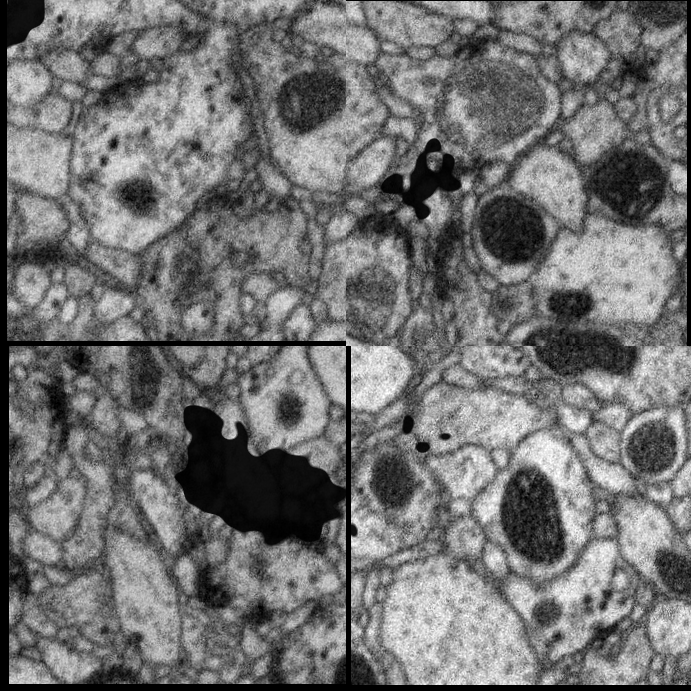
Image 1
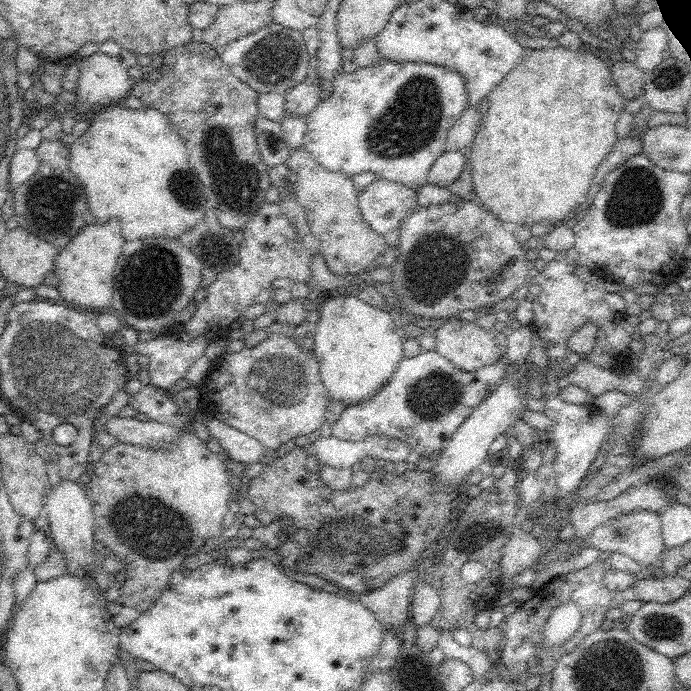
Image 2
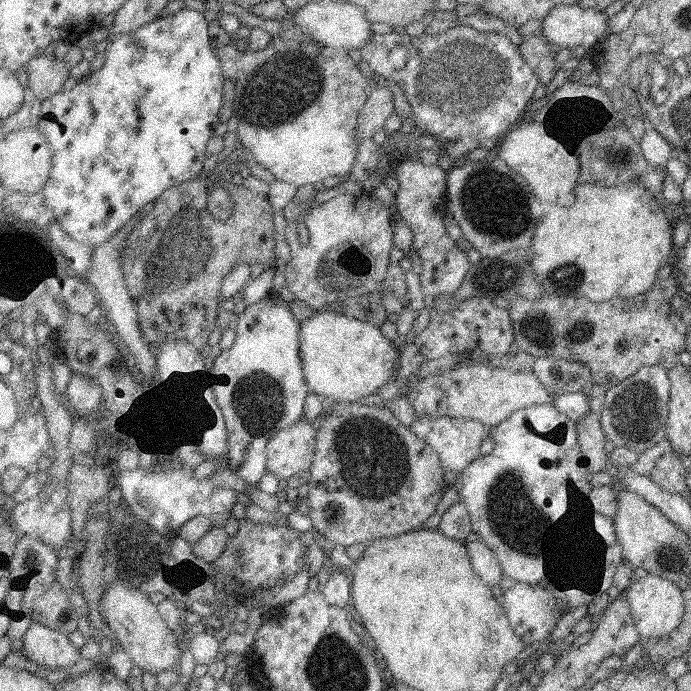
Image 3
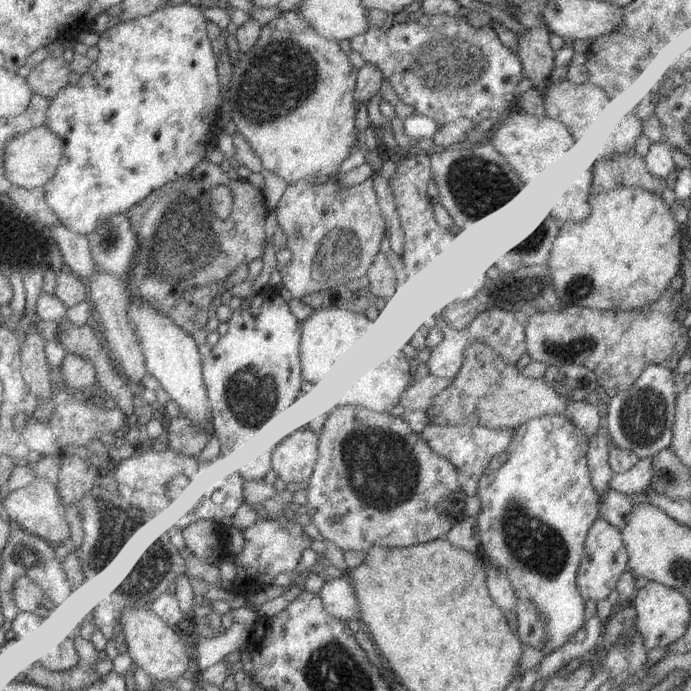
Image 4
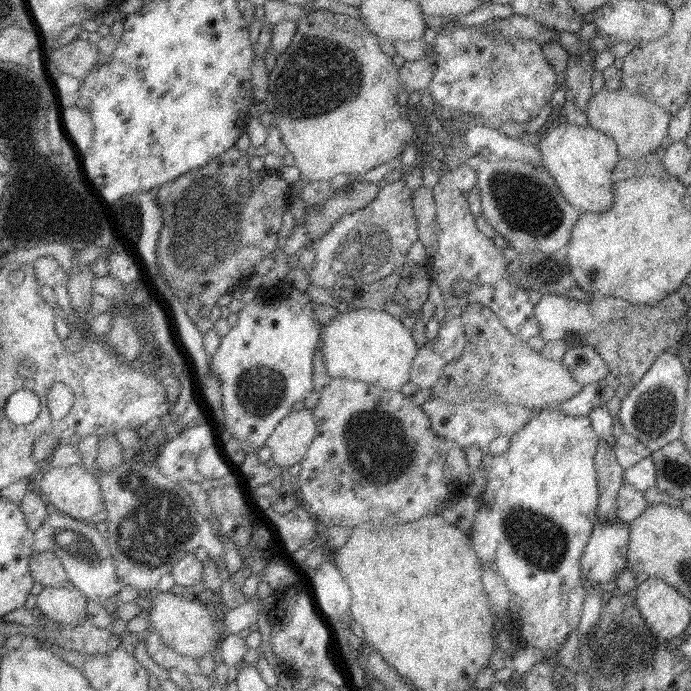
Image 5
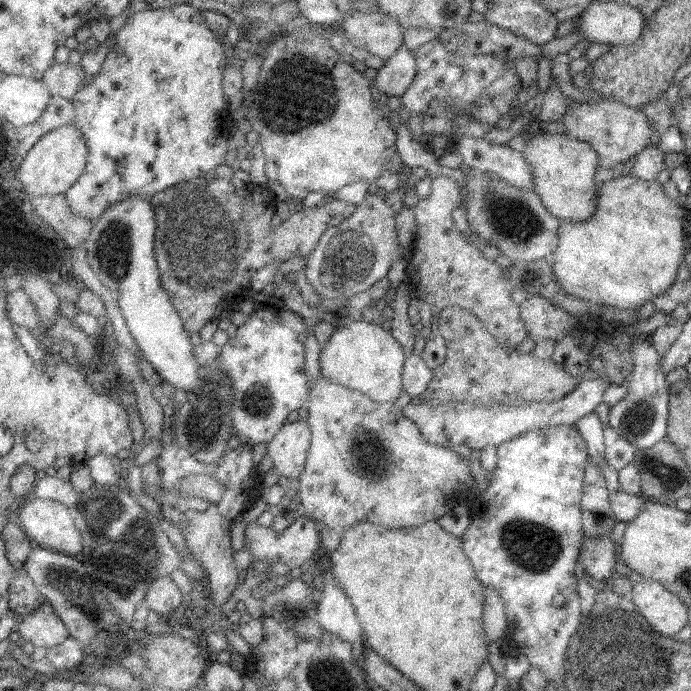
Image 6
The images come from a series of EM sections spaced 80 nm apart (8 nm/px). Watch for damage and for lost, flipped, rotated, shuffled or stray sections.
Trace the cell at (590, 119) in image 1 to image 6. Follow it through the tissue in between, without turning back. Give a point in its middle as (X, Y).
(617, 132)

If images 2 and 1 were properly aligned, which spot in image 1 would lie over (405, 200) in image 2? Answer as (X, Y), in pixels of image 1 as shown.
(466, 485)

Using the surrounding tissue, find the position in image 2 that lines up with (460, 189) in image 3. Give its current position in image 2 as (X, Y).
(154, 318)

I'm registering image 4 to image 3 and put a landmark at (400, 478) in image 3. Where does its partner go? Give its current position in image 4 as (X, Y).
(411, 490)

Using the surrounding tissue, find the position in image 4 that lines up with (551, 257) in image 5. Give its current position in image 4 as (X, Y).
(541, 274)

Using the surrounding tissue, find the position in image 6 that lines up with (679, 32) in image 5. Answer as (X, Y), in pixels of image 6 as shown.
(646, 33)

